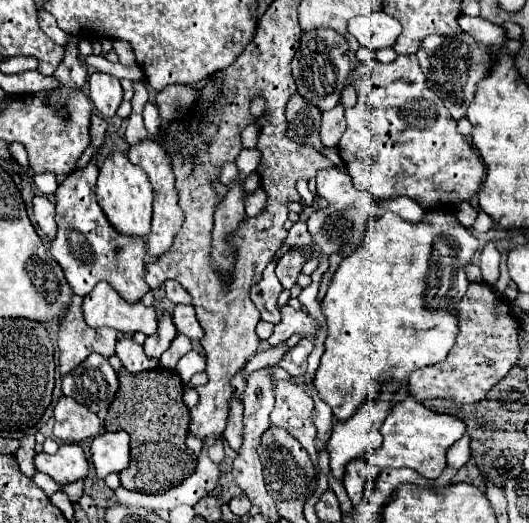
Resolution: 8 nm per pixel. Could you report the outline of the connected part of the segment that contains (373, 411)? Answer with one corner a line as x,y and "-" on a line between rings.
387,384
387,388
383,388
383,396
379,396
379,400
375,400
375,404
365,404
365,406
359,408
359,412
357,412
355,416
351,416
351,420
347,420
345,424
335,422
335,426
333,426
333,436
331,436
331,440
327,442
327,452
329,452
329,458
331,458
331,474
333,474
335,480
339,480
339,482
343,480
343,476
345,476
345,466
347,466
351,460
363,458
363,456
367,454
367,450
375,450
375,448
381,446
379,428
381,428
383,420
385,420
387,414
389,414
393,394
395,394
395,388
391,388
391,384

